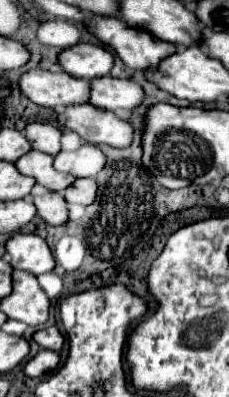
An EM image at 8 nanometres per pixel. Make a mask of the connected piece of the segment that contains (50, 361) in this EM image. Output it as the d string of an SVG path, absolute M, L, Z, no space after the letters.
M39 349L37 355L27 361L25 373L29 377L41 377L41 375L53 371L55 367L57 367L57 353L55 351L47 351L47 349Z

